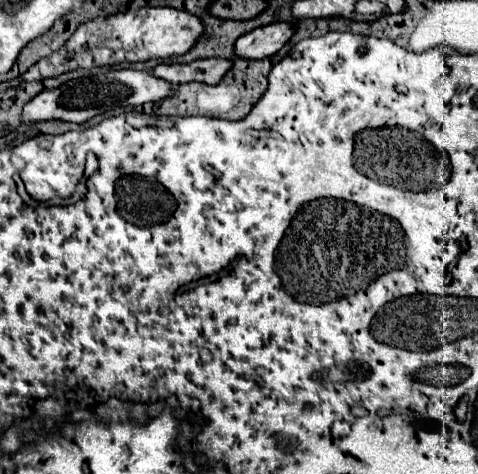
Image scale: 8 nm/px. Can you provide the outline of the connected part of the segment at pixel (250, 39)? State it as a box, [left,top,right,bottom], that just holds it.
[236,22,296,58]

